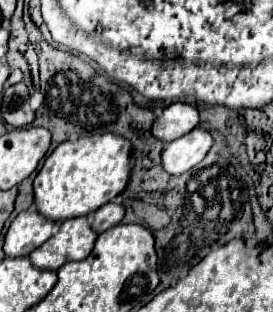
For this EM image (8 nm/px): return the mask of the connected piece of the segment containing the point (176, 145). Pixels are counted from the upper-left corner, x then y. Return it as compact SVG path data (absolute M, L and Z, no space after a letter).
M196 127L190 133L166 143L166 149L162 153L164 169L172 175L180 175L182 171L188 171L206 157L212 143L214 139L210 131L202 127Z

